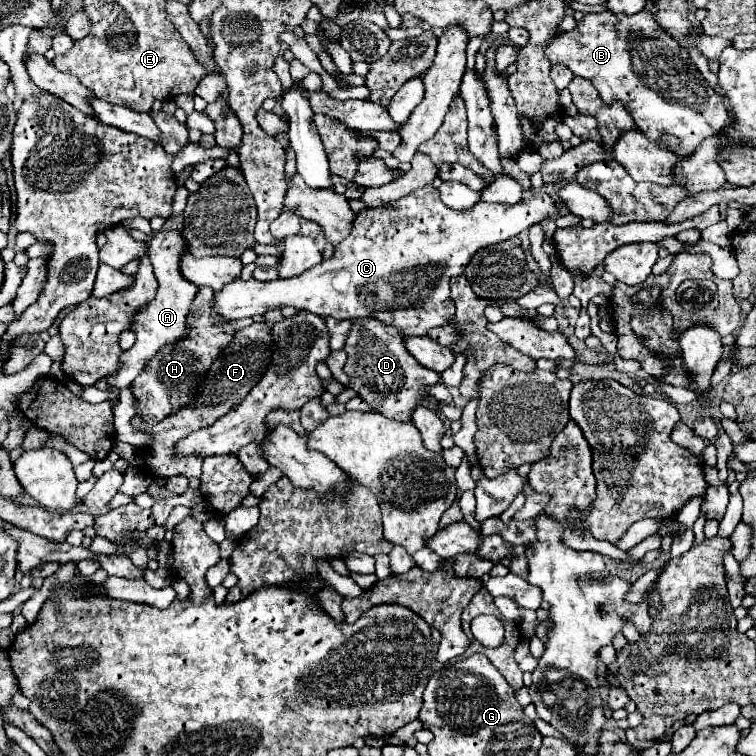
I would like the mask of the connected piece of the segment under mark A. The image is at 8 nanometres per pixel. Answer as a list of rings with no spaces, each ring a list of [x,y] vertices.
[[[160,230],[152,238],[136,232],[136,238],[148,242],[148,256],[152,260],[154,274],[160,280],[160,286],[158,286],[156,298],[134,316],[132,330],[136,334],[136,344],[122,354],[120,370],[114,376],[106,378],[108,384],[112,384],[116,388],[128,388],[132,384],[132,380],[144,370],[144,364],[148,360],[152,360],[152,356],[156,356],[156,352],[160,348],[164,348],[168,344],[176,344],[176,340],[182,340],[184,336],[188,336],[188,312],[192,306],[192,298],[198,292],[198,288],[192,282],[184,280],[180,274],[178,262],[180,262],[180,254],[184,252],[184,238],[180,236],[180,232]]]

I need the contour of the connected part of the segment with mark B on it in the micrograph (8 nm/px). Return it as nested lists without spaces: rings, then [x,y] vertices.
[[[642,10],[638,14],[614,14],[614,12],[598,12],[598,14],[584,14],[584,18],[576,24],[574,30],[556,34],[544,48],[546,58],[552,64],[564,64],[568,66],[576,76],[582,76],[590,80],[598,92],[602,92],[604,102],[620,100],[630,116],[634,118],[636,126],[652,140],[656,142],[662,134],[674,134],[682,142],[672,152],[678,156],[690,156],[692,150],[712,134],[718,134],[728,122],[732,120],[722,96],[718,96],[712,86],[702,78],[698,68],[692,64],[688,52],[668,34],[662,32],[660,24],[656,22],[656,16],[648,10]]]

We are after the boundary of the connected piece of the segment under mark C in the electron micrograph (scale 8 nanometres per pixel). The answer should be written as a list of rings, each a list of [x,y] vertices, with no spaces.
[[[428,184],[396,202],[360,210],[350,236],[336,246],[330,260],[286,280],[258,282],[254,278],[236,278],[220,292],[214,292],[212,306],[224,320],[266,314],[282,306],[294,306],[322,318],[332,316],[338,320],[376,316],[376,320],[392,324],[404,336],[426,336],[430,328],[444,326],[454,318],[450,280],[464,272],[482,246],[518,236],[522,230],[546,218],[558,218],[558,212],[560,204],[542,192],[512,206],[478,202],[466,212],[456,212],[444,206],[434,184]]]

